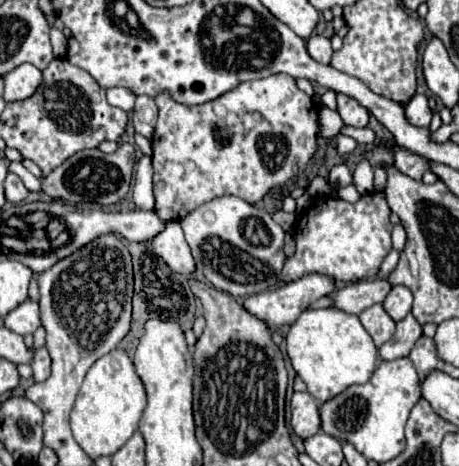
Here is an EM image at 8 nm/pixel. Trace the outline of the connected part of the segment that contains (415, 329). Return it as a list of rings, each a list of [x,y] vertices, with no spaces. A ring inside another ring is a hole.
[[[407,315],[403,321],[397,323],[397,331],[395,335],[379,347],[379,357],[383,361],[393,361],[393,359],[401,359],[407,357],[409,351],[413,349],[415,341],[421,337],[421,325],[415,321],[413,315]]]

